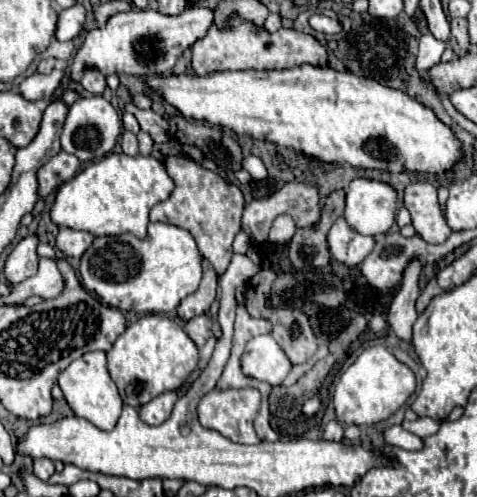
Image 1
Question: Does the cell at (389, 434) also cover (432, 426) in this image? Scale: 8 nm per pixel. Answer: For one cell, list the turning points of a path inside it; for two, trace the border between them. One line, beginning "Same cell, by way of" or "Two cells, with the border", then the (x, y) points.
Two cells, with the border (401, 426), (404, 429), (406, 429), (406, 431), (414, 433), (414, 435), (417, 435), (418, 437), (421, 437), (424, 440)

